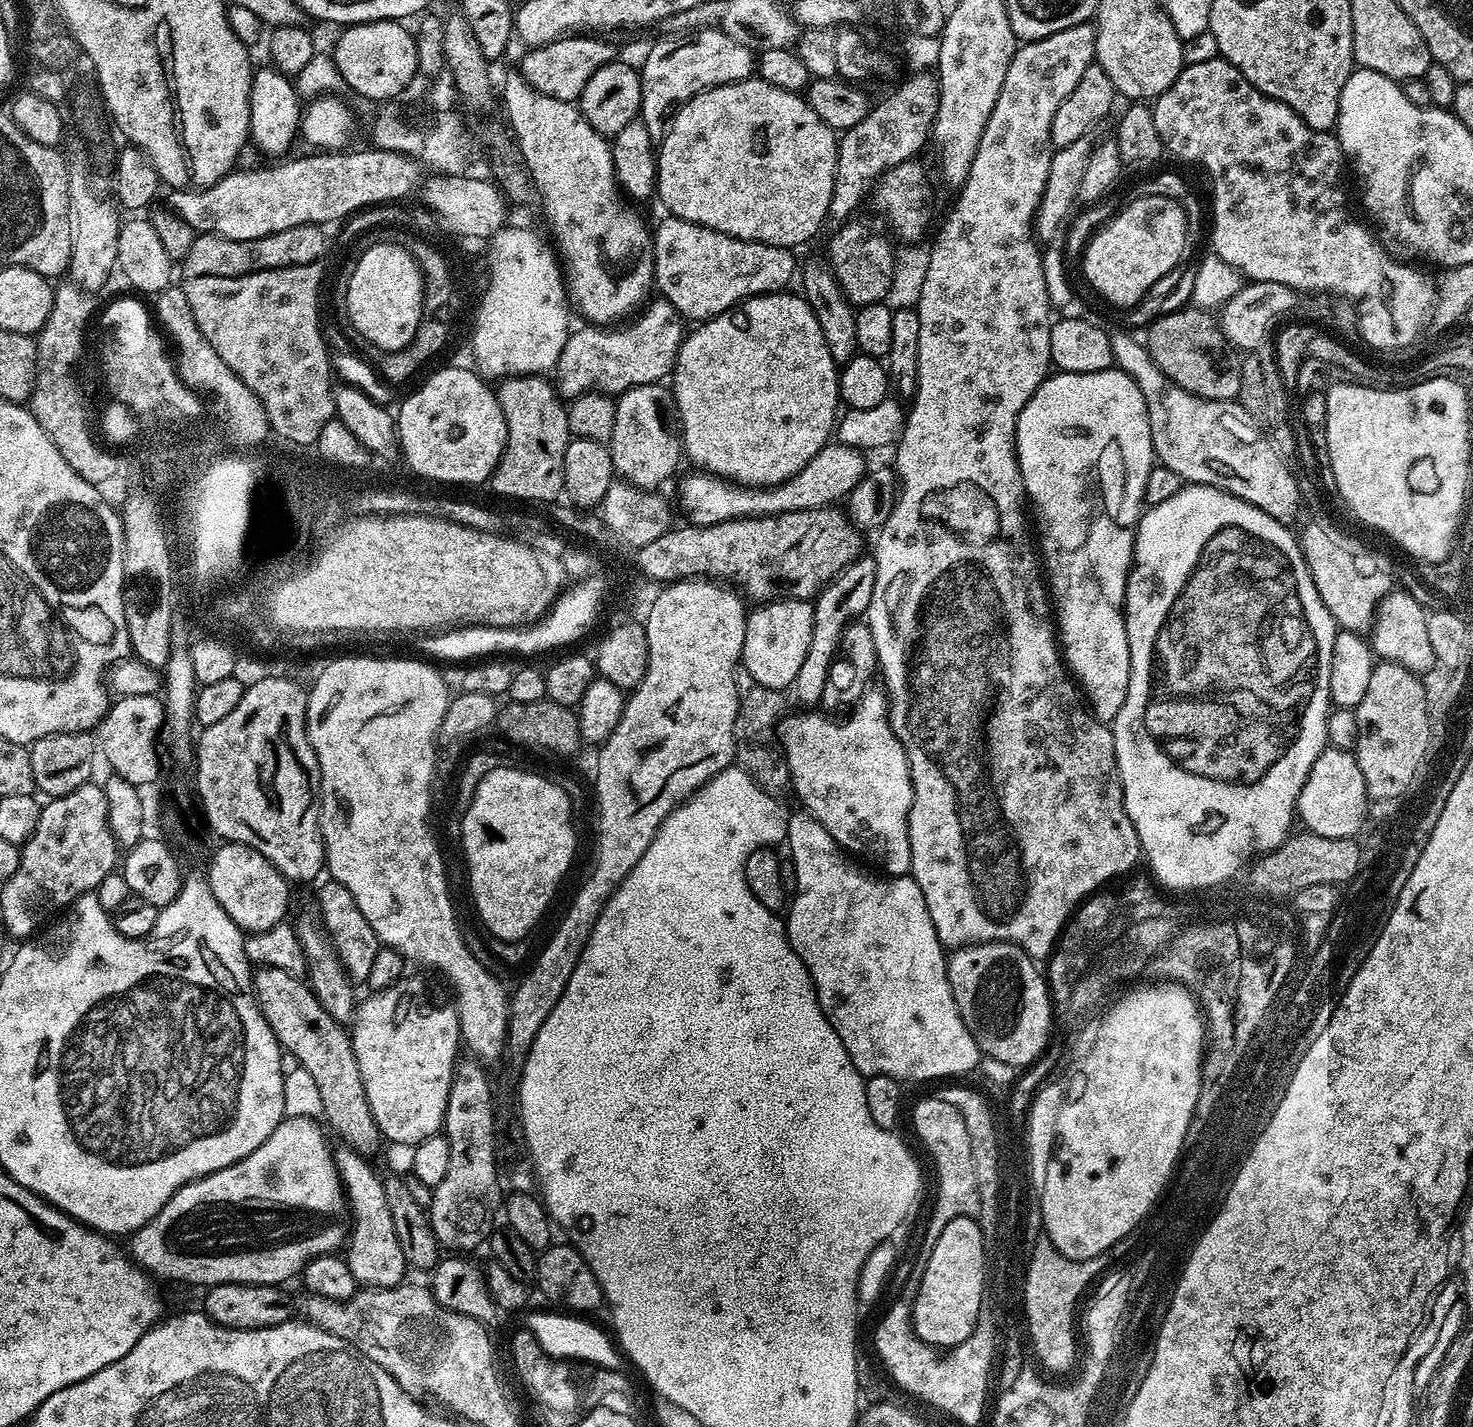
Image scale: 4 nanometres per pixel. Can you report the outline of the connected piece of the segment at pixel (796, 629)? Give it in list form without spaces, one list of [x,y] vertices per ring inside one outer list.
[[[773,600],[747,613],[744,621],[744,645],[742,668],[748,671],[747,679],[767,688],[788,690],[798,678],[798,669],[810,650],[810,638],[814,630],[812,604],[806,600]]]

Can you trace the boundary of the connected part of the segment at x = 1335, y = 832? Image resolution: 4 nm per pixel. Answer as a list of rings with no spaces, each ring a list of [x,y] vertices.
[[[1325,747],[1323,754],[1310,766],[1306,782],[1296,800],[1296,811],[1305,829],[1313,836],[1337,840],[1352,838],[1364,824],[1364,815],[1370,807],[1370,797],[1362,770],[1358,770],[1355,755],[1346,748]]]

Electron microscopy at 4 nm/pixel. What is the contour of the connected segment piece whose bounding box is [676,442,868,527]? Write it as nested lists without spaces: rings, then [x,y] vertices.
[[[829,442],[803,467],[798,474],[791,476],[784,483],[772,485],[770,488],[746,488],[743,485],[734,485],[730,482],[721,480],[705,472],[693,472],[694,474],[686,477],[678,486],[676,492],[677,511],[687,519],[689,525],[716,525],[718,522],[743,519],[745,516],[770,516],[780,515],[786,512],[797,512],[800,509],[821,508],[833,505],[845,499],[852,492],[854,486],[867,475],[868,465],[864,458],[865,453],[859,449],[850,447],[839,442]]]

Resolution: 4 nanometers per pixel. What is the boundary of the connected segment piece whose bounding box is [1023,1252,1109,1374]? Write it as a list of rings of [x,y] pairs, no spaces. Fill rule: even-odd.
[[[1040,1252],[1040,1256],[1036,1254],[1036,1264],[1028,1266],[1023,1303],[1026,1336],[1033,1340],[1032,1348],[1037,1358],[1049,1368],[1049,1373],[1060,1374],[1064,1358],[1070,1358],[1070,1346],[1078,1346],[1077,1337],[1072,1335],[1072,1311],[1076,1308],[1076,1299],[1083,1294],[1088,1283],[1091,1285],[1109,1267],[1104,1260],[1097,1260],[1096,1257],[1090,1260],[1092,1264],[1080,1264],[1080,1268],[1072,1264],[1072,1268],[1068,1268],[1068,1276],[1064,1276],[1062,1253],[1048,1260],[1048,1256]]]

